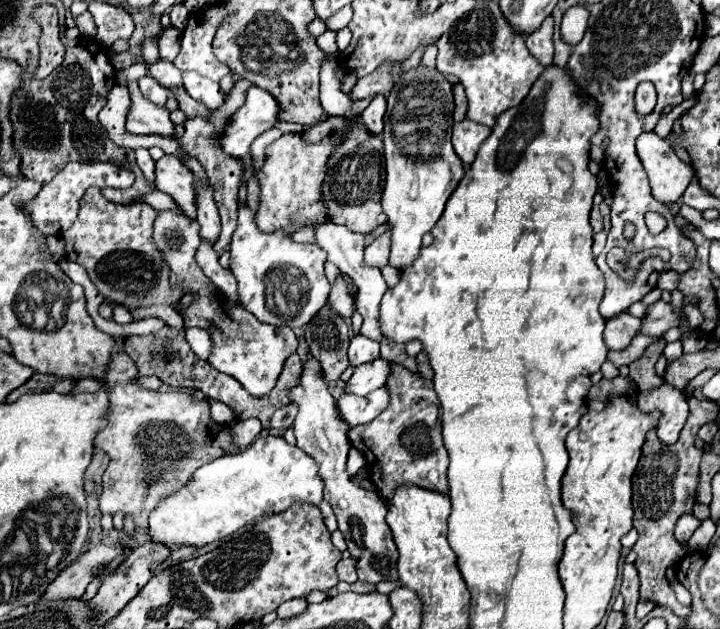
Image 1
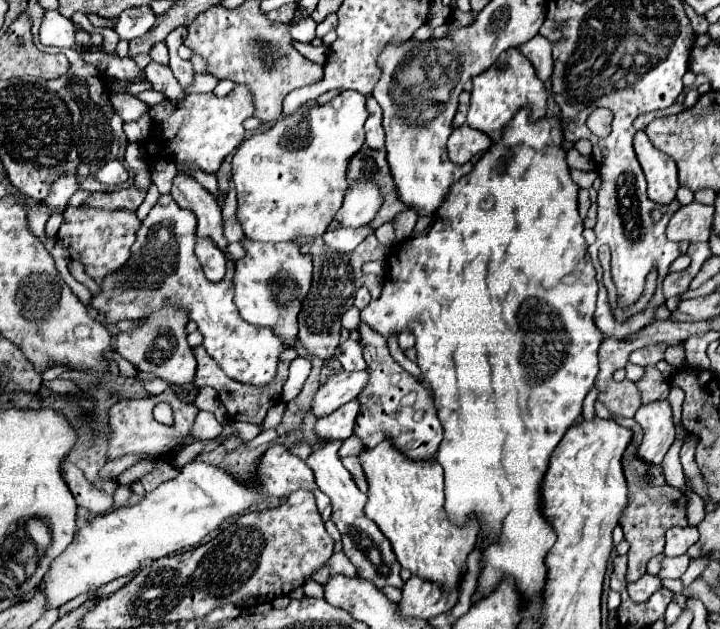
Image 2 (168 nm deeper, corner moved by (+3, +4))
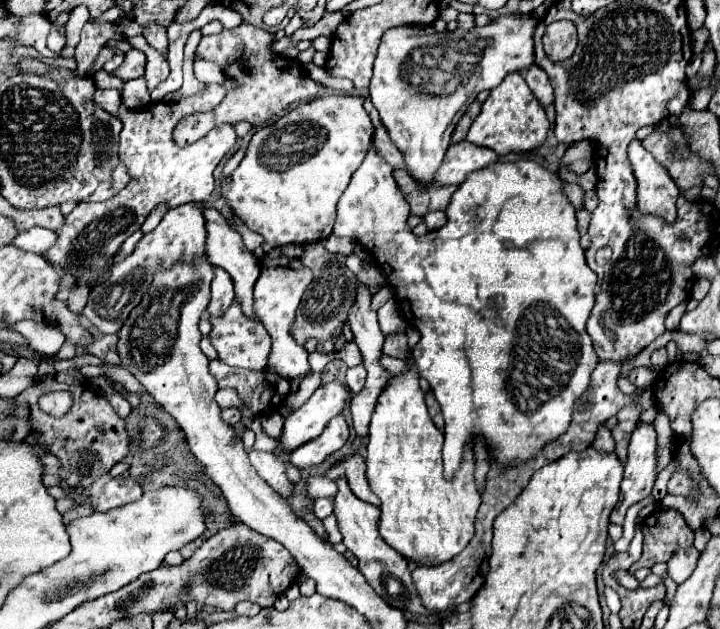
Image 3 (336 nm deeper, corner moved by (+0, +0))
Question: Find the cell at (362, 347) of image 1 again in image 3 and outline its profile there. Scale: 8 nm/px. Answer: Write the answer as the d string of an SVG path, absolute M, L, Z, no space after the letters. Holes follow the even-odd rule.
M356 365L356 367L350 367L346 371L346 385L350 387L352 393L358 393L364 387L364 381L366 381L364 365Z

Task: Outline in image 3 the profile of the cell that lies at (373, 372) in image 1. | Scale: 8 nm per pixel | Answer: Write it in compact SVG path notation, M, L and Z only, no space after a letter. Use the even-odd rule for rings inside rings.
M342 381L320 385L312 397L284 421L284 433L280 437L282 447L294 451L318 437L326 429L328 421L344 411L350 395L350 389Z

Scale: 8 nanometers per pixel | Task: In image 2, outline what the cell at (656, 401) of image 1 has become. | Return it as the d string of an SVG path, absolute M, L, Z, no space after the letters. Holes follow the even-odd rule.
M657 401L653 405L643 405L635 413L635 421L643 427L643 441L637 449L637 457L643 463L659 465L675 441L671 407L667 401Z

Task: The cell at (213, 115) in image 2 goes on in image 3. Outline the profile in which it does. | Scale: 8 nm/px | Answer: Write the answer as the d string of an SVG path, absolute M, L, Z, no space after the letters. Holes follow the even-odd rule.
M210 84L202 95L186 97L176 103L148 103L142 111L132 111L122 107L118 119L124 123L120 133L120 159L126 163L132 181L120 191L120 195L102 203L78 203L60 231L56 231L58 241L46 251L46 259L52 265L60 265L76 277L78 285L94 287L102 281L108 257L112 257L120 245L142 227L148 213L158 203L168 203L168 207L178 207L184 203L204 203L214 191L214 169L222 157L234 147L238 135L232 125L218 125L206 137L198 139L194 145L176 145L172 133L184 115L204 113L214 109L225 97L227 90L218 84Z

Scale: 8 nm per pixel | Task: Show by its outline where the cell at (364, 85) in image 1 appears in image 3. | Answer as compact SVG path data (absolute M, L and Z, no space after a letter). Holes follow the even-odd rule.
M324 95L324 97L316 97L314 101L308 101L308 103L300 103L296 109L288 111L284 117L280 117L276 123L268 125L268 127L262 127L258 129L254 135L252 135L252 141L246 149L246 155L242 159L242 163L238 165L238 169L232 173L230 181L222 179L222 195L226 197L228 205L232 207L232 211L246 223L248 229L252 229L254 233L260 233L264 237L264 241L270 245L270 247L280 247L280 245L288 245L288 243L312 243L312 241L324 241L326 237L330 237L332 233L332 225L334 225L334 219L336 219L336 203L338 199L342 197L344 189L348 187L350 183L350 177L352 173L358 169L358 165L364 161L370 145L372 145L372 135L374 135L374 127L370 123L370 117L364 109L364 97L356 97L356 95ZM298 143L304 143L308 145L304 151L296 151L296 153L290 153L290 155L280 155L278 149L282 145L298 145Z

